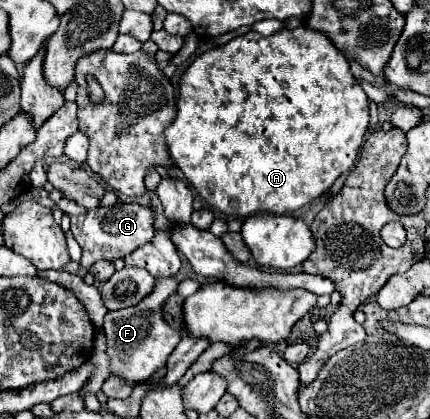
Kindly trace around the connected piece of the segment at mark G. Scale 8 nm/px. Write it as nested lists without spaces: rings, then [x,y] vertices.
[[[59,200],[57,204],[71,218],[71,232],[73,232],[75,240],[79,242],[79,246],[83,248],[83,258],[81,258],[83,268],[89,268],[91,264],[95,264],[99,260],[113,262],[115,258],[125,258],[133,250],[145,246],[155,234],[153,212],[149,208],[145,208],[145,206],[139,206],[139,204],[117,202],[111,208],[99,206],[95,210],[77,208],[69,200]]]

